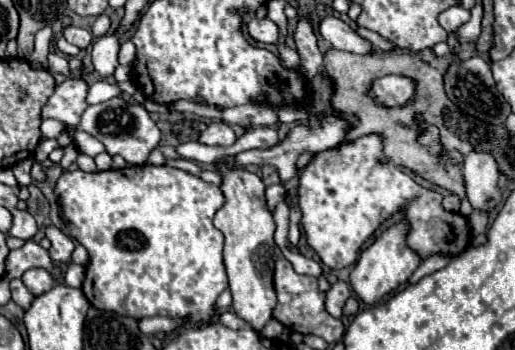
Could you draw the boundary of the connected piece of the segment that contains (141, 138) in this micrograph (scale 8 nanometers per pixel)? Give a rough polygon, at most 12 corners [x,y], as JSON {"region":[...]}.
{"region":[[121,96],[89,106],[79,126],[111,156],[147,162],[161,138]]}

